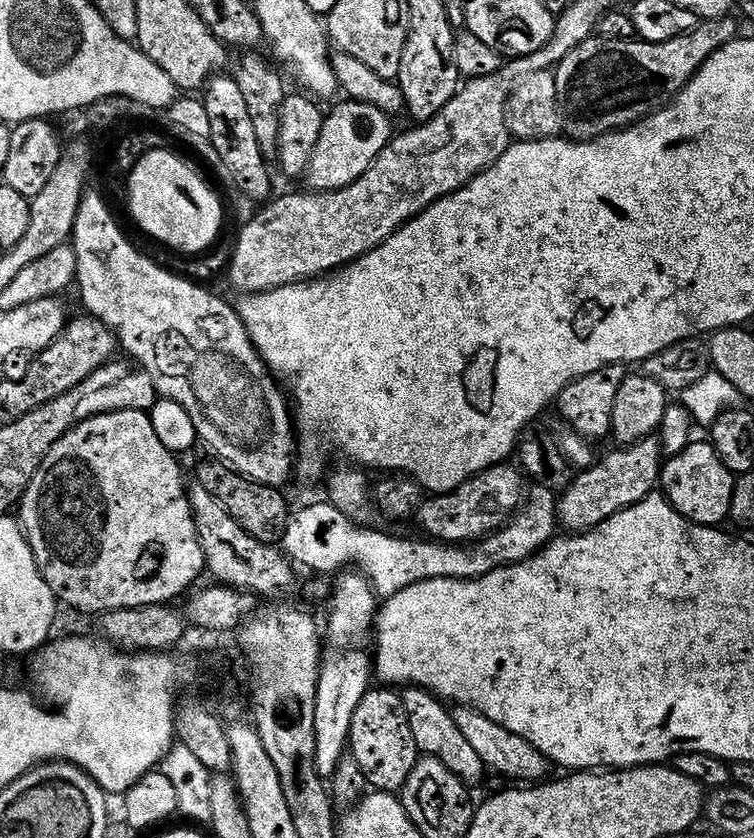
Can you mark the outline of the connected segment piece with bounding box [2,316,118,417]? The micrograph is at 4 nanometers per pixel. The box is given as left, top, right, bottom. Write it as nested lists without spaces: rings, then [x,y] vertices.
[[[93,316],[78,318],[67,325],[66,336],[58,338],[50,347],[35,355],[28,368],[17,380],[3,379],[5,386],[12,386],[12,396],[16,396],[16,412],[23,417],[39,410],[74,388],[78,388],[96,370],[101,369],[114,352],[117,351],[117,338],[105,323]]]

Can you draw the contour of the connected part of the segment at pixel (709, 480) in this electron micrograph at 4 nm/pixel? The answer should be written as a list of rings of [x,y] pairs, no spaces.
[[[690,446],[682,453],[669,457],[662,470],[662,480],[671,483],[672,489],[677,489],[676,494],[671,495],[672,504],[688,518],[698,524],[720,526],[724,519],[727,521],[731,517],[737,477],[726,470],[715,451]]]

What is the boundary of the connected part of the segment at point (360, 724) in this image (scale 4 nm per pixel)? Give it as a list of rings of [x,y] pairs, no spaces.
[[[388,686],[373,687],[354,713],[350,756],[364,773],[367,783],[382,792],[399,793],[410,778],[418,759],[416,739],[408,721],[404,697]]]

